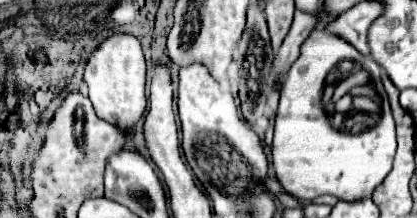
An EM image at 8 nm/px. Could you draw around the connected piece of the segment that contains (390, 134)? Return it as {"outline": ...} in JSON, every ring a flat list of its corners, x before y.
{"outline":[[321,17,321,23,303,43,299,59,287,71,279,99,279,105,285,107,285,115,277,115,275,121,271,155,277,181,289,195,303,201,313,201,321,195,335,195,341,201,371,197,373,189,377,189,391,171,397,147,395,123,387,107,383,107,377,123,361,133,341,133,331,125,325,107,321,105,327,75,343,61,357,61,369,75,373,75,371,59,363,57,343,39,323,33,325,23,331,19,333,17]]}

